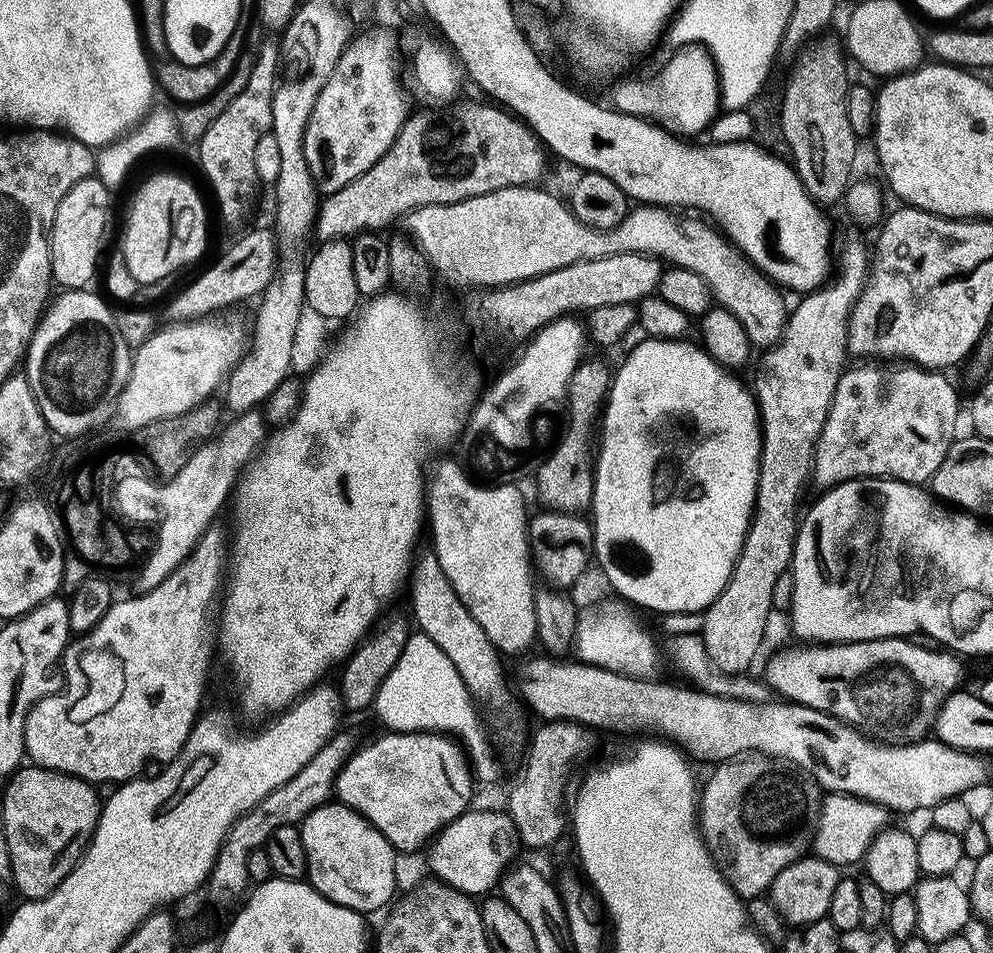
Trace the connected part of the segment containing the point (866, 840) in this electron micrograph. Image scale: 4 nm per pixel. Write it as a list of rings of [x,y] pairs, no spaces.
[[[829,792],[819,801],[819,805],[820,814],[814,820],[814,831],[810,845],[811,851],[841,870],[847,869],[847,864],[859,865],[877,834],[883,832],[890,824],[890,820],[888,820],[888,816],[890,817],[889,809],[857,796],[848,796],[845,792]]]

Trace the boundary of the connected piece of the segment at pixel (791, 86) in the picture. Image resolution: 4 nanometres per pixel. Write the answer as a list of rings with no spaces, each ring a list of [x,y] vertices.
[[[816,38],[804,45],[791,61],[792,69],[788,72],[788,81],[784,84],[784,93],[780,96],[780,132],[792,151],[790,163],[795,168],[806,194],[818,205],[839,205],[844,199],[848,185],[853,183],[852,167],[856,164],[856,131],[850,126],[850,114],[846,114],[848,89],[846,78],[845,51],[832,40]]]

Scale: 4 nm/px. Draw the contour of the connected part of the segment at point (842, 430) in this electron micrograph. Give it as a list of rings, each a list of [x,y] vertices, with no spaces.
[[[860,362],[857,368],[845,367],[838,378],[838,386],[834,390],[834,398],[830,402],[830,410],[826,414],[826,426],[822,426],[822,434],[816,443],[812,455],[812,475],[810,477],[817,489],[827,490],[836,484],[844,484],[848,480],[862,480],[865,478],[883,478],[885,480],[901,480],[907,484],[927,485],[931,481],[934,470],[942,466],[942,458],[946,458],[948,448],[952,445],[956,432],[956,415],[960,412],[960,400],[956,397],[956,388],[947,380],[945,373],[940,370],[929,370],[915,366],[889,366],[884,362]]]

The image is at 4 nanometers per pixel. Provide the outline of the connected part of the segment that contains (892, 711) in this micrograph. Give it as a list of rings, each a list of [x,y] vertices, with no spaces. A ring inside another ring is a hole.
[[[908,638],[863,640],[853,644],[814,644],[776,652],[764,668],[762,680],[785,701],[822,710],[865,736],[885,744],[914,744],[933,731],[944,700],[961,687],[959,655],[935,647],[923,648]]]

